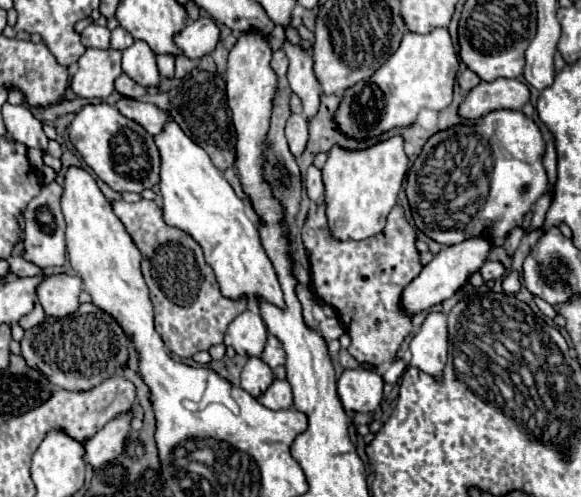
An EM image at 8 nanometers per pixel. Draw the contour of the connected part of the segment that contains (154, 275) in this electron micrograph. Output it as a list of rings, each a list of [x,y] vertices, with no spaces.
[[[142,198],[132,204],[114,200],[112,210],[124,222],[128,234],[142,252],[142,274],[150,288],[156,330],[170,352],[180,358],[192,358],[196,352],[210,350],[220,344],[224,340],[226,326],[248,308],[248,300],[230,300],[222,296],[218,280],[202,256],[202,248],[190,234],[168,226],[162,220],[162,214],[158,216],[158,204],[154,200]]]

